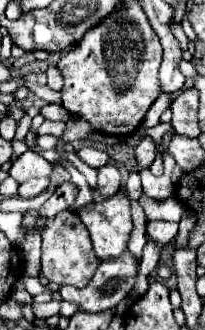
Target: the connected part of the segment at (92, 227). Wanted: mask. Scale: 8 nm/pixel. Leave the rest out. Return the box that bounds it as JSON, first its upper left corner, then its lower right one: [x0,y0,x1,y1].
[79,196,133,260]

